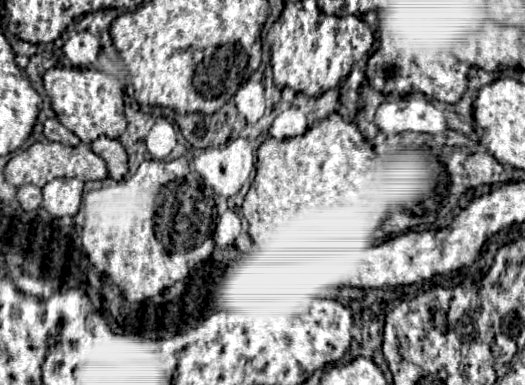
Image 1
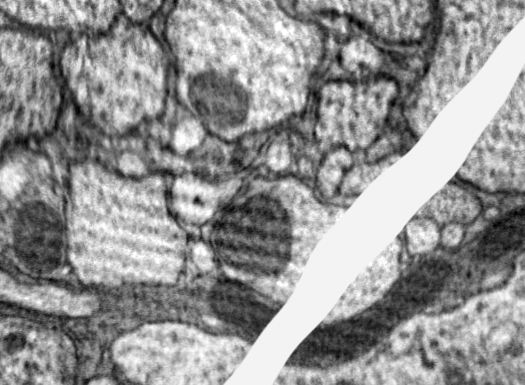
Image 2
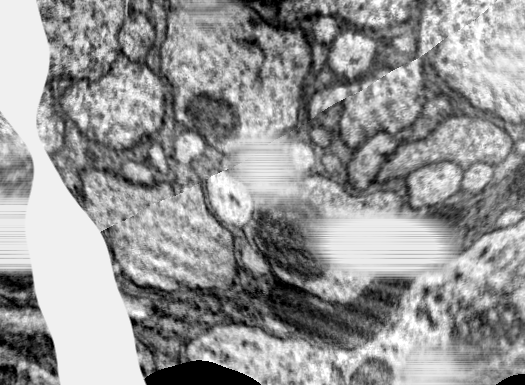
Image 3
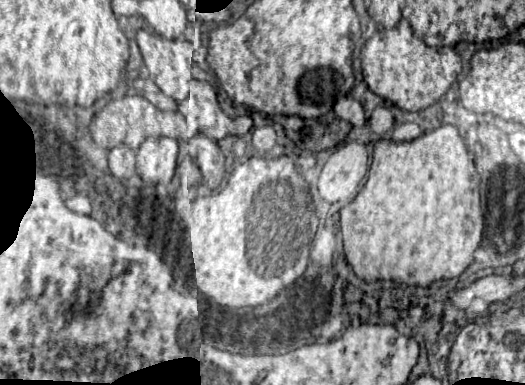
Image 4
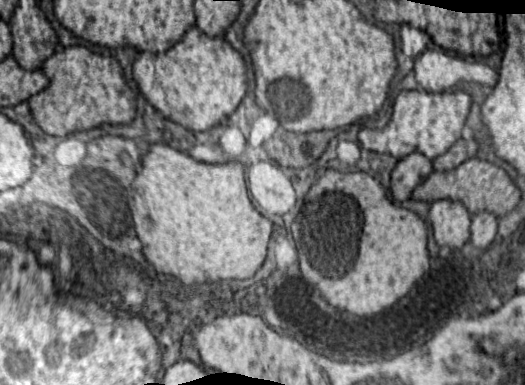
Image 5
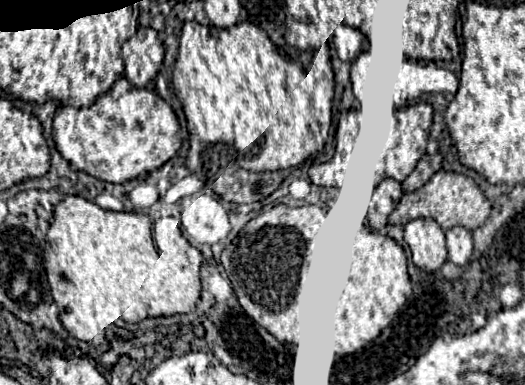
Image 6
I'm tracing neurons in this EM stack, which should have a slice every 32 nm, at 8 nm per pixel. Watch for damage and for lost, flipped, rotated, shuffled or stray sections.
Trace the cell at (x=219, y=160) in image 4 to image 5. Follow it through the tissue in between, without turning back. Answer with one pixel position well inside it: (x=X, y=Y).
(x=412, y=171)

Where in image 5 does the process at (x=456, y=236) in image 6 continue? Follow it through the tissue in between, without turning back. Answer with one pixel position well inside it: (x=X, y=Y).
(x=483, y=229)

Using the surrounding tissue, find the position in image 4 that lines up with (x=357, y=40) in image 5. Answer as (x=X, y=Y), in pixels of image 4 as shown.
(x=248, y=38)

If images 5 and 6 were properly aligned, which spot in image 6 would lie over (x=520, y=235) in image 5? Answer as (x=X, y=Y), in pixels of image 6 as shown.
(x=496, y=248)

